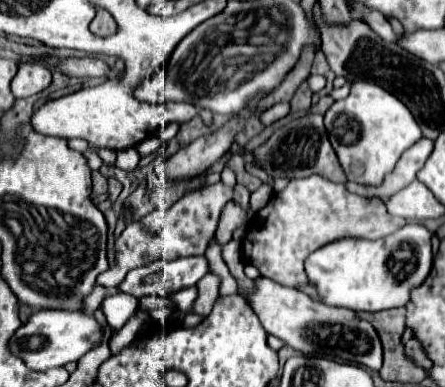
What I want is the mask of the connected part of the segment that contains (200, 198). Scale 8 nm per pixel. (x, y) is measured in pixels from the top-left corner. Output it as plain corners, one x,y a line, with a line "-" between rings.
221,181
215,185
207,185
199,191
193,191
185,197
181,197
177,203
173,203
163,215
153,217
155,213
149,213
141,224
133,221
125,227
125,231
119,235
115,241
115,265
109,267
105,273
97,277
97,285
103,287
117,287
119,281
127,275
127,271
135,267
143,267
149,261
155,259
179,259
179,257
195,257
195,255
205,255
205,249
209,241
215,235
219,213
225,207
227,201
237,201
241,207
249,205
249,189
243,185
227,187

